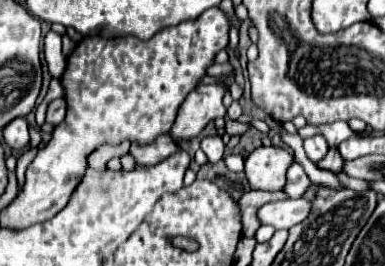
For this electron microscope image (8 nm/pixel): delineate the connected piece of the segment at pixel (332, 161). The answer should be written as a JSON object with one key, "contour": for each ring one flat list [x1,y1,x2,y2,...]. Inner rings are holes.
{"contour":[[335,147,329,149,329,153,325,155,325,159,317,163,319,169,329,169,329,171,341,171,343,169,341,165,345,165,345,161,343,161,343,157,339,155,339,151]]}

